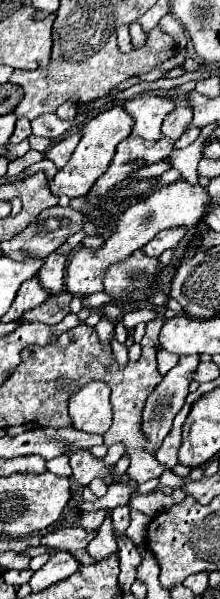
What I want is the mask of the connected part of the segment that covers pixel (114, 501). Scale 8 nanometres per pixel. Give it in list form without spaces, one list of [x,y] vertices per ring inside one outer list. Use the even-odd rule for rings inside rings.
[[[113,483],[108,487],[105,496],[100,497],[97,502],[82,501],[79,508],[82,511],[88,512],[102,508],[115,508],[115,506],[121,506],[121,504],[129,504],[131,494],[133,494],[133,488],[131,488],[131,486],[121,483]]]

